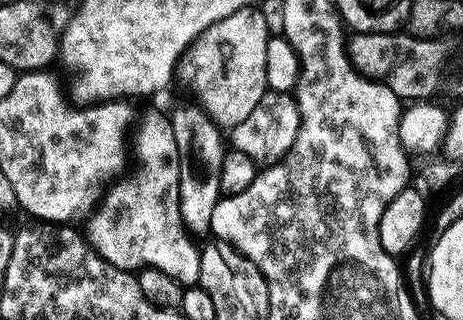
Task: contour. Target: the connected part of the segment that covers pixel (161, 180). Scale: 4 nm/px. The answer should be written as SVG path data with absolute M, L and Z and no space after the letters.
M165 111L150 112L146 116L146 125L138 136L138 168L138 181L131 188L126 188L123 192L109 193L110 212L97 211L94 216L96 220L86 222L86 239L97 252L109 259L112 266L120 270L137 273L144 268L155 268L164 270L168 278L176 278L180 285L197 285L200 278L200 248L180 214L180 152L176 150L176 134L172 134L172 122Z

